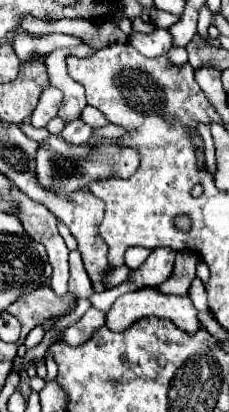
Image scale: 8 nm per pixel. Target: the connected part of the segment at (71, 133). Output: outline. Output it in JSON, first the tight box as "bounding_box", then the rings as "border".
{"bounding_box":[60,118,92,146],"border":[[[78,118],[78,120],[70,122],[70,124],[62,130],[60,136],[62,136],[68,144],[76,144],[76,146],[80,146],[80,144],[86,144],[86,142],[90,140],[90,136],[92,136],[92,128],[90,128],[88,124],[84,124],[84,122]]]}

